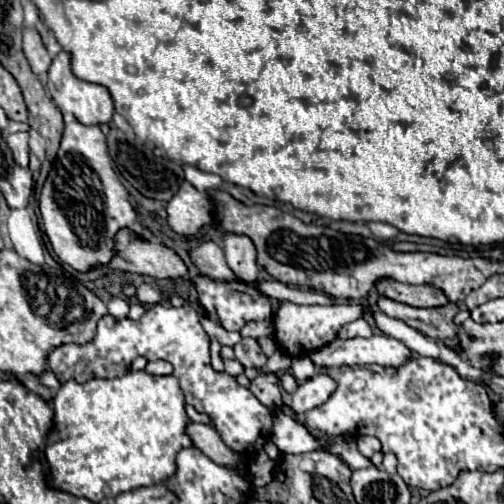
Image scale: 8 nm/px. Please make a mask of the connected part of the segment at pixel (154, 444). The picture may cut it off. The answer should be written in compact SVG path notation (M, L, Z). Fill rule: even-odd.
M130 371L122 379L120 377L118 379L90 379L86 383L78 383L74 379L70 379L70 381L62 383L60 389L54 393L52 409L54 409L54 427L46 437L46 461L48 461L48 469L50 469L50 473L46 475L48 487L58 489L58 491L66 491L66 493L70 493L74 497L86 497L92 503L102 503L102 501L114 499L116 495L120 495L124 491L138 489L140 485L150 487L150 485L162 483L166 477L174 475L174 457L176 457L178 449L192 445L190 437L184 431L184 427L188 423L188 415L184 411L184 395L182 395L182 389L180 389L178 379L174 375L156 377L156 375L150 375L146 371Z

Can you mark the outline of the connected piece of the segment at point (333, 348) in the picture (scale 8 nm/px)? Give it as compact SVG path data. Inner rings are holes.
M372 335L368 339L340 339L308 353L309 358L318 367L356 367L378 363L384 367L402 365L412 351L398 339L390 335Z

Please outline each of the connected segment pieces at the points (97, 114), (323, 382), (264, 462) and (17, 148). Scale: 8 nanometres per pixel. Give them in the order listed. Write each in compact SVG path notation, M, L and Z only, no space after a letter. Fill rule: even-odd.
M60 51L50 69L48 69L48 93L54 99L54 103L58 105L58 109L62 113L72 113L82 125L100 125L100 123L108 123L112 119L114 113L114 105L112 105L112 97L108 93L106 87L94 85L94 83L86 83L78 77L74 77L72 69L70 69L70 53L68 51Z
M320 373L298 385L296 393L292 395L292 409L302 415L302 413L326 403L334 391L336 391L336 381L330 375Z
M262 451L252 463L250 463L250 475L252 475L252 481L256 487L262 487L266 483L270 483L270 477L272 477L272 469L274 469L274 463L266 457L266 453Z
M14 133L6 137L6 143L20 167L28 167L28 133Z

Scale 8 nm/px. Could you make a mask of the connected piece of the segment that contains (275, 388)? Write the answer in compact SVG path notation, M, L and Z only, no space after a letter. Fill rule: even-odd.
M262 373L258 375L258 381L250 381L250 391L258 397L260 403L264 403L270 409L282 407L280 399L280 383L276 373Z

